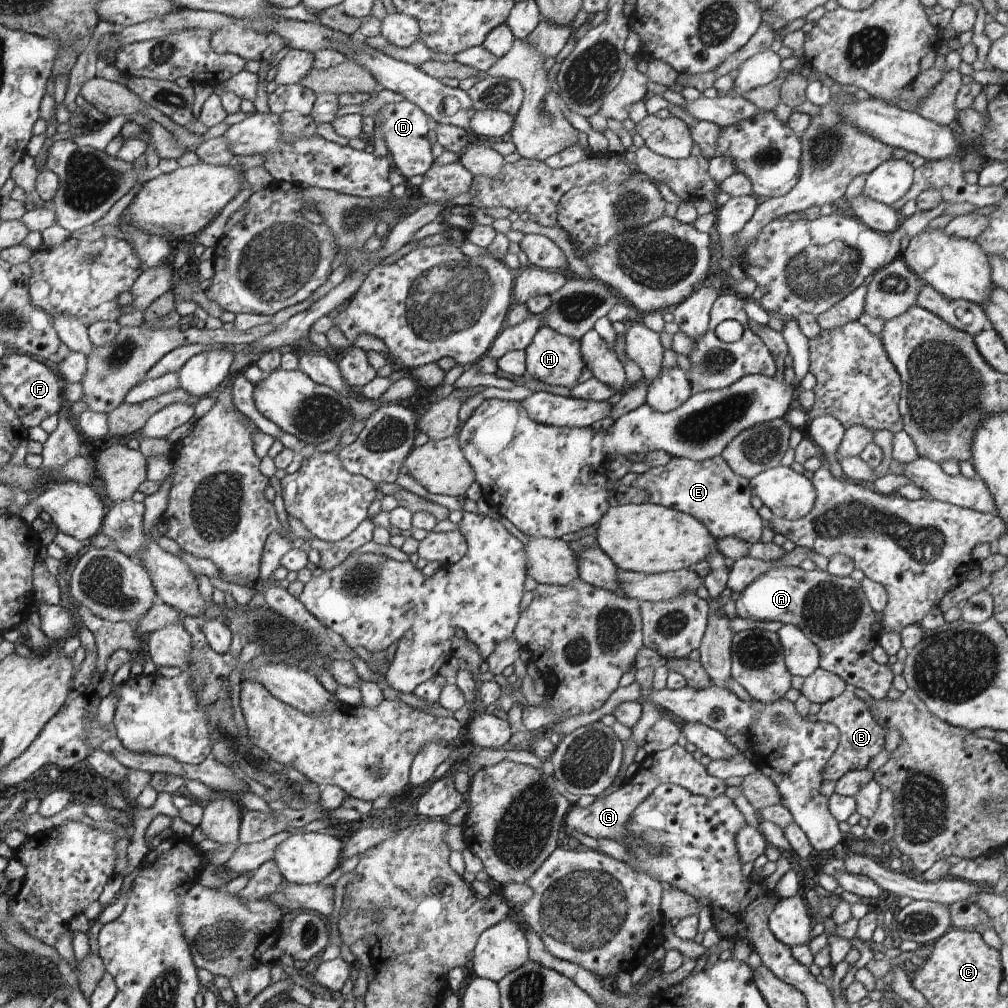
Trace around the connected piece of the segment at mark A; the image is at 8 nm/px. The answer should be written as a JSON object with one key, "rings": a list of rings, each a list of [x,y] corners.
{"rings":[[[772,567],[755,578],[735,602],[736,612],[742,618],[755,620],[779,620],[786,625],[797,626],[817,647],[820,653],[819,666],[844,679],[851,688],[866,690],[873,699],[888,699],[887,692],[893,686],[894,674],[890,666],[881,665],[872,659],[872,649],[878,643],[881,615],[877,614],[866,598],[861,582],[850,577],[837,577],[828,571],[816,568],[805,571],[798,567]]]}

